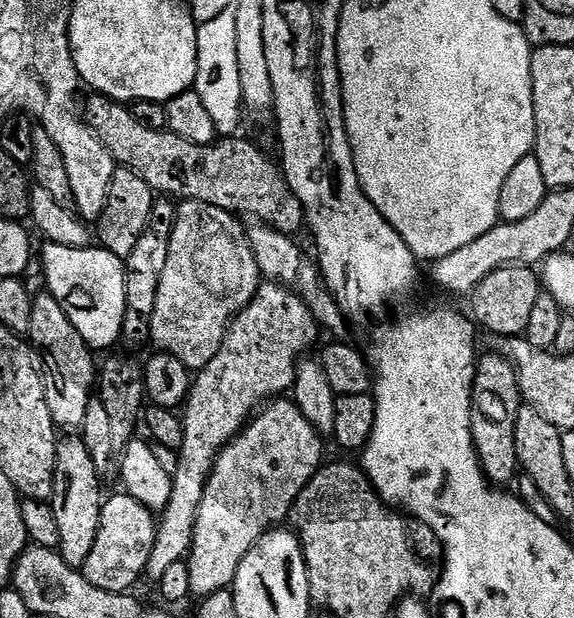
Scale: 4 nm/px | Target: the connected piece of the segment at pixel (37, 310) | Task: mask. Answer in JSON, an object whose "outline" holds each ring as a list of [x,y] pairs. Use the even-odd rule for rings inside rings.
{"outline":[[[42,292],[42,295],[38,294],[33,299],[28,329],[30,329],[29,341],[38,350],[42,349],[46,353],[47,360],[50,361],[51,386],[50,388],[48,386],[46,402],[50,406],[55,425],[58,428],[78,425],[81,427],[87,421],[86,409],[96,386],[95,355],[86,341],[76,332],[69,316],[63,312],[60,304],[49,292]]]}

